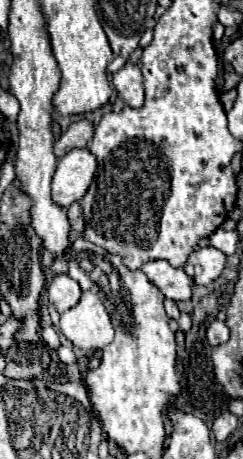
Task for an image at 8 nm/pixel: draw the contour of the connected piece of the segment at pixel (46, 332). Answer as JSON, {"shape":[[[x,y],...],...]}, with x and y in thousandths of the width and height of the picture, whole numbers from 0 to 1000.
{"shape":[[[173,712],[173,717],[165,717],[165,734],[173,734],[214,760],[239,760],[247,739],[239,739],[239,725],[222,721],[222,712]]]}

